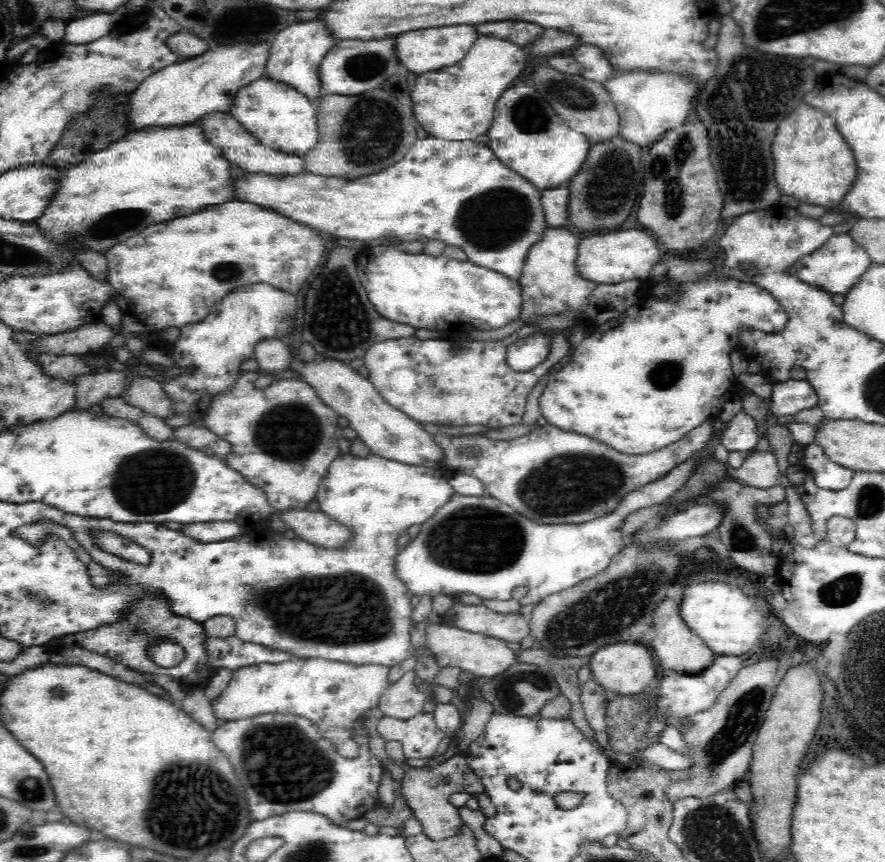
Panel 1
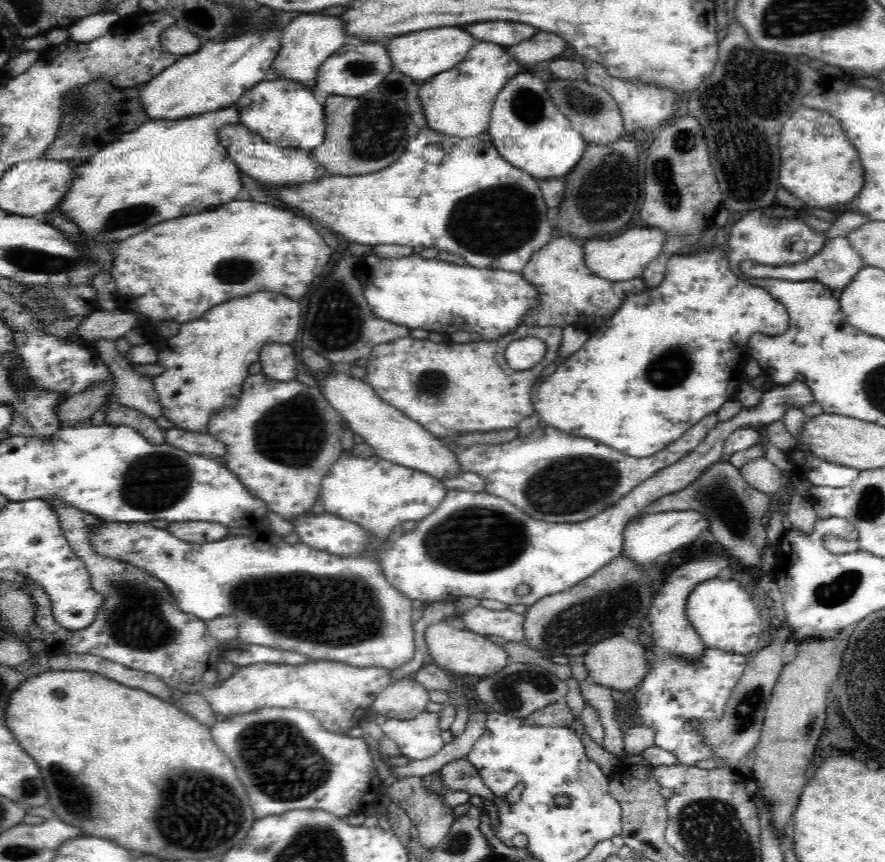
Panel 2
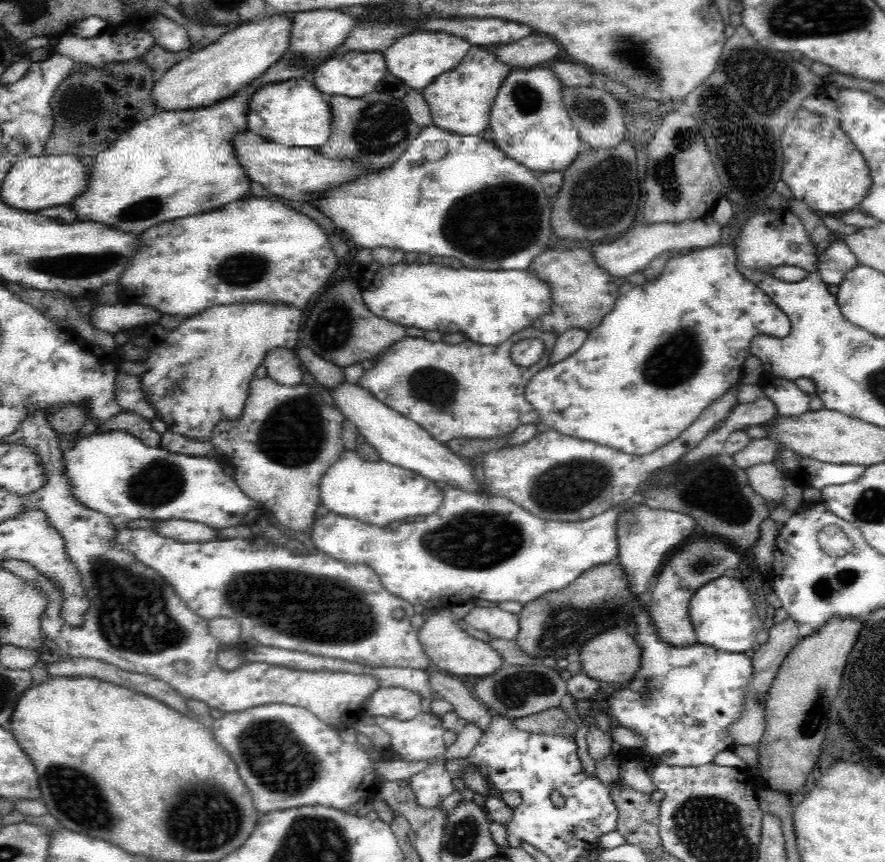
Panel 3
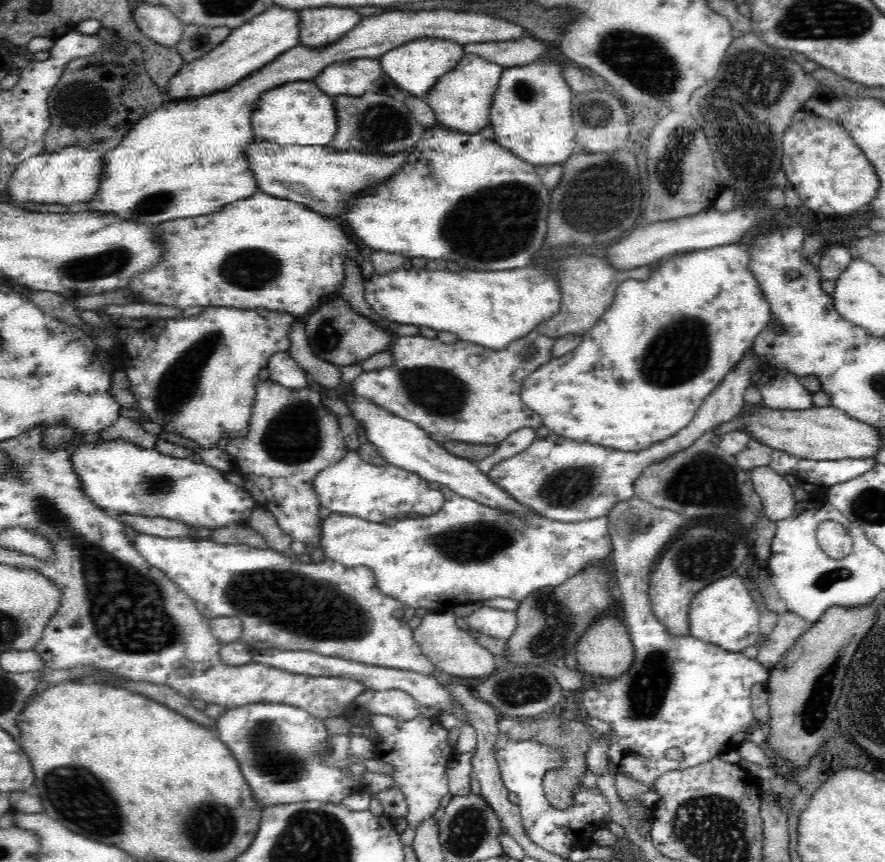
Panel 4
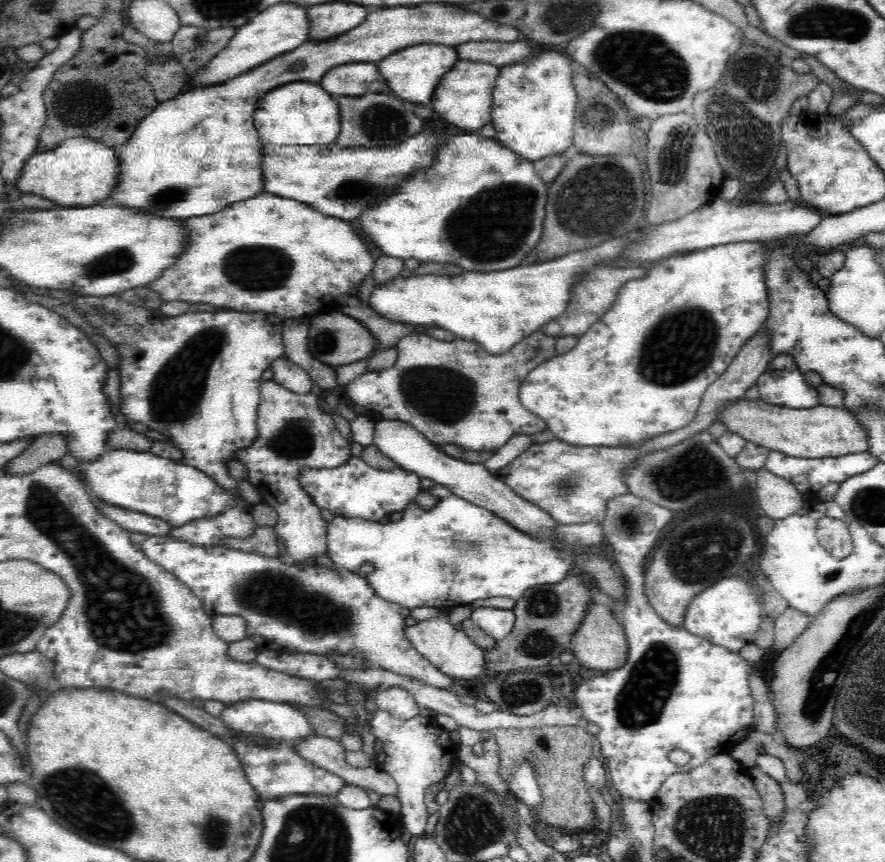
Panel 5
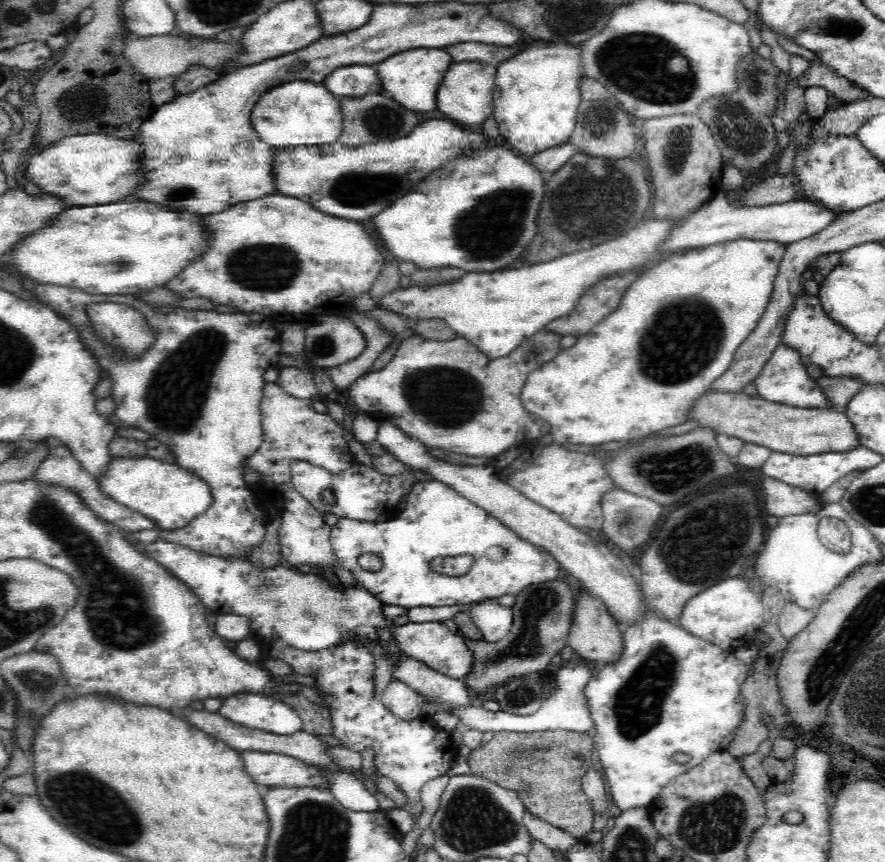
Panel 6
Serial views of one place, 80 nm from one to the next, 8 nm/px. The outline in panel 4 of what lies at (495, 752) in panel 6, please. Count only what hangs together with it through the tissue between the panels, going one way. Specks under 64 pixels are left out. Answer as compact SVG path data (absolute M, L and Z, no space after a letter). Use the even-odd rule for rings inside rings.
M550 716L550 718L540 718L538 720L530 720L527 717L521 718L499 718L497 720L497 728L500 735L506 735L514 740L538 740L546 747L554 747L558 751L558 755L562 756L562 764L557 768L550 768L545 776L542 776L542 786L548 803L552 807L565 811L569 809L574 800L570 795L573 788L581 783L585 776L585 756L590 746L590 735L588 727L584 722L575 721L572 716Z

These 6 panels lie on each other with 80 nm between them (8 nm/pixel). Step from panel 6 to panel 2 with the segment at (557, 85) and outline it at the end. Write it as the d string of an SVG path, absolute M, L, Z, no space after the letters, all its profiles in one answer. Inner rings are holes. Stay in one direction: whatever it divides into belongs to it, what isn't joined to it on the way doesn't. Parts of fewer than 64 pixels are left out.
M518 72L516 76L505 84L505 88L497 94L494 104L491 108L491 116L487 133L492 136L491 143L496 147L499 155L511 166L521 168L528 175L538 180L563 177L576 166L578 160L587 145L582 135L574 130L571 122L559 111L554 101L548 93L550 81L555 78L552 75L540 76L532 75L530 72Z

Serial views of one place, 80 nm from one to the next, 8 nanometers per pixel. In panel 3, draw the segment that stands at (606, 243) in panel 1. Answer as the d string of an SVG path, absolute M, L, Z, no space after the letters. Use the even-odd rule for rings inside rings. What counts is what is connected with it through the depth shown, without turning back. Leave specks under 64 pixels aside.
M706 215L702 219L684 219L681 223L657 223L652 226L634 226L624 238L612 242L612 244L600 244L596 248L592 248L595 263L602 267L608 275L615 276L615 278L625 278L633 275L638 270L642 271L646 265L654 260L661 252L668 250L676 250L676 248L694 248L703 249L714 245L721 244L720 239L724 227L732 227L733 224L729 222L728 225L721 225L712 215Z

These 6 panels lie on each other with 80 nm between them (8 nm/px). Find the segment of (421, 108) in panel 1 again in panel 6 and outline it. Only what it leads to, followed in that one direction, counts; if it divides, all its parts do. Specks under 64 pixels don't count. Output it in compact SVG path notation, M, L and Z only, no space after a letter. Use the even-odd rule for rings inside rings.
M460 62L452 64L444 76L443 84L438 88L435 98L437 111L444 117L454 120L466 127L481 126L488 116L493 114L494 78L496 78L495 66L482 66L480 62Z

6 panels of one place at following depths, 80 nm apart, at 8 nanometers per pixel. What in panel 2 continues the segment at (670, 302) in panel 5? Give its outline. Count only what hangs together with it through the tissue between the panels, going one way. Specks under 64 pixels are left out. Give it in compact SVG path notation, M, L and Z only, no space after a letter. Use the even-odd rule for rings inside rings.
M720 247L698 254L675 254L670 257L666 264L660 286L656 286L656 288L646 287L646 290L642 290L642 292L625 294L625 300L622 300L620 308L604 324L590 330L586 344L578 352L574 352L564 364L558 364L552 374L539 377L536 380L536 383L530 388L530 400L540 420L546 422L548 426L554 426L562 432L570 432L572 436L590 436L592 440L598 440L622 455L638 459L646 458L678 441L687 430L698 423L698 420L705 418L706 414L717 412L724 402L734 399L743 382L742 366L743 361L748 357L747 342L749 337L756 333L766 336L780 336L787 331L789 326L789 314L783 305L770 293L766 293L763 288L756 287L732 274L731 268L727 266L726 252L722 252Z

